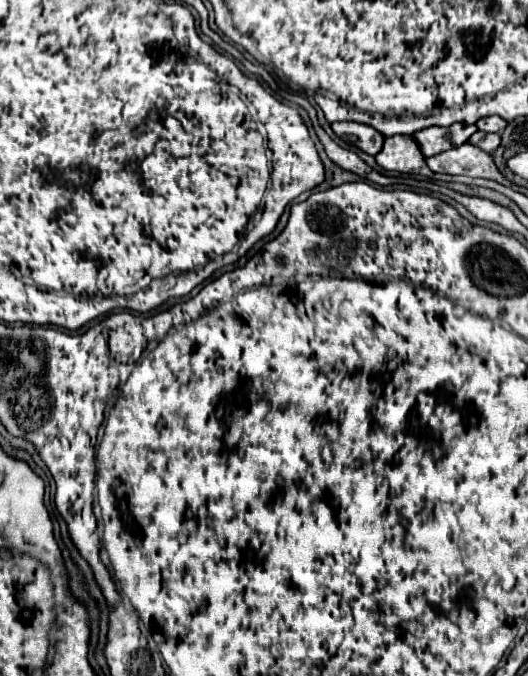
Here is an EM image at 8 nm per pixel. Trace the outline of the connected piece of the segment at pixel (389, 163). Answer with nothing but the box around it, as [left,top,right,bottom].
[376,135,466,183]

